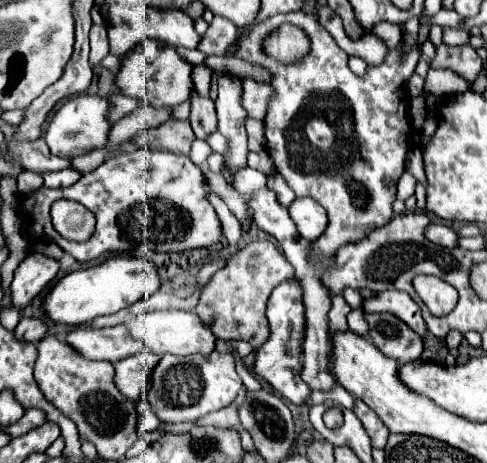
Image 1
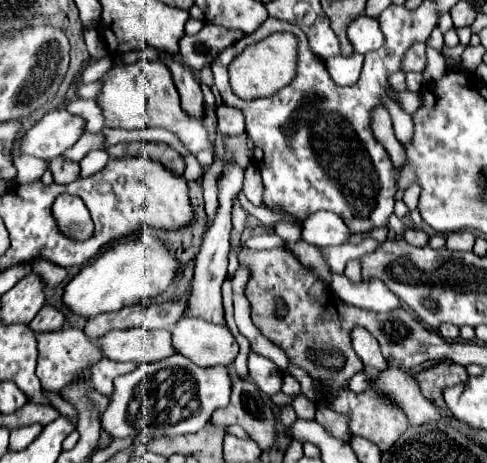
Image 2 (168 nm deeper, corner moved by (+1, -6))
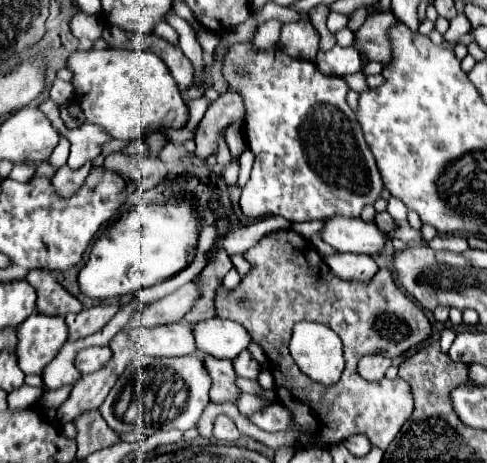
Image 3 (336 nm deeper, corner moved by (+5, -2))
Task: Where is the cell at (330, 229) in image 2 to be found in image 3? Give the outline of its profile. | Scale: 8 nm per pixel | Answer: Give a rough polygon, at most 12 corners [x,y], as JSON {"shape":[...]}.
{"shape":[[333,216],[321,236],[339,252],[375,256],[385,234],[361,218]]}

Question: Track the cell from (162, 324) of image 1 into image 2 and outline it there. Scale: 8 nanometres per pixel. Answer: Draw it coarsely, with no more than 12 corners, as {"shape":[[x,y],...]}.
{"shape":[[181,318],[175,352],[197,366],[229,366],[237,342],[227,326]]}

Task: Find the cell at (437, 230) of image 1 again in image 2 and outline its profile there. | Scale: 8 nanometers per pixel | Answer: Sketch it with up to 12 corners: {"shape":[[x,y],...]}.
{"shape":[[419,228],[403,232],[405,240],[413,246],[427,246],[429,234]]}

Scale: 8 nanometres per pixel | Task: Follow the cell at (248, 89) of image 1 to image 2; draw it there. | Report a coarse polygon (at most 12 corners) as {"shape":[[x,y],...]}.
{"shape":[[219,104],[217,122],[225,136],[245,132],[243,112]]}

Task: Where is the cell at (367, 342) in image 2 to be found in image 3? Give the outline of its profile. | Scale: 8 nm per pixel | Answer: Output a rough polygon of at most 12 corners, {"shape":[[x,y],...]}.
{"shape":[[363,356],[359,374],[369,382],[379,382],[391,366],[391,358]]}

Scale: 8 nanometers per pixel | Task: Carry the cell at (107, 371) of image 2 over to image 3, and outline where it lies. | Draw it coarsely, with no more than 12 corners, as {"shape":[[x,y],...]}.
{"shape":[[109,346],[77,352],[75,368],[81,374],[103,368],[111,358]]}

